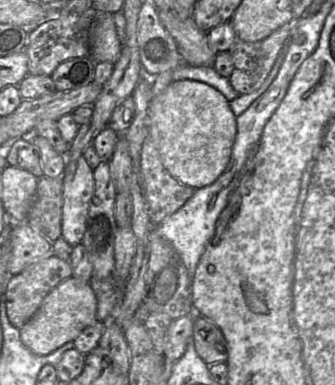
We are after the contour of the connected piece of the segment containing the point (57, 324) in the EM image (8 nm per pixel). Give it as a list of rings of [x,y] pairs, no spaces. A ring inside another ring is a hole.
[[[74,276],[62,281],[44,298],[35,315],[20,328],[22,343],[34,354],[48,355],[72,342],[97,320],[97,298],[90,283]]]

